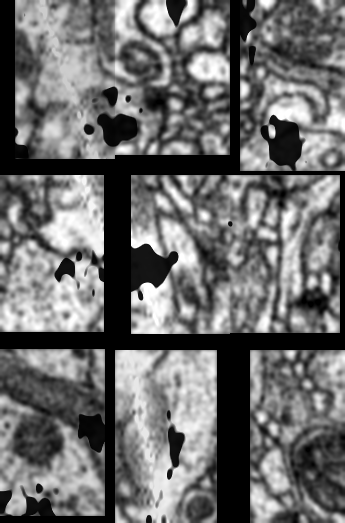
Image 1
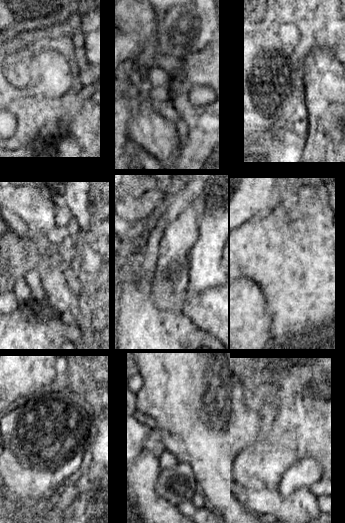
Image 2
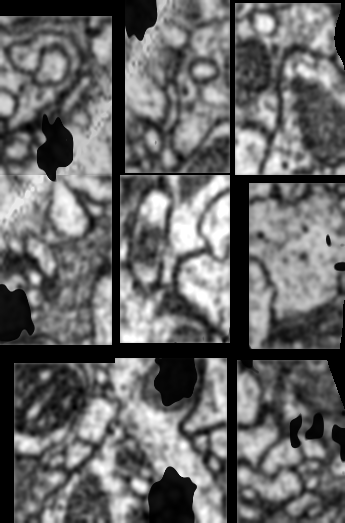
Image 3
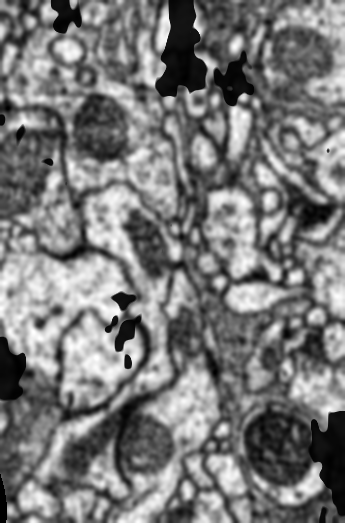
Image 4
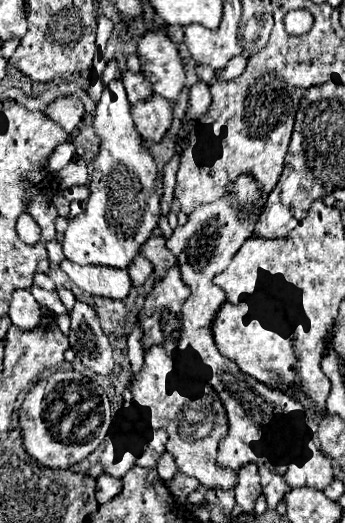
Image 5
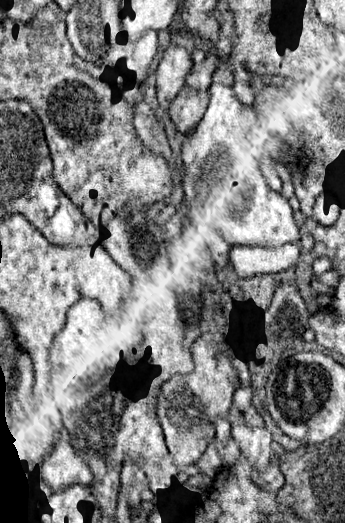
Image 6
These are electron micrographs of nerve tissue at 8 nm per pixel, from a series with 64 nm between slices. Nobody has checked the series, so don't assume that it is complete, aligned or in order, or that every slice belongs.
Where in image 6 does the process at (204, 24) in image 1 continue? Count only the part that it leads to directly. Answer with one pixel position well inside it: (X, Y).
(175, 64)

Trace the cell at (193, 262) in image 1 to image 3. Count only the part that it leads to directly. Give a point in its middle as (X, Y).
(148, 240)

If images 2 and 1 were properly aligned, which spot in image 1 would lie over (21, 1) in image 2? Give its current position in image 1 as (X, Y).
(308, 55)

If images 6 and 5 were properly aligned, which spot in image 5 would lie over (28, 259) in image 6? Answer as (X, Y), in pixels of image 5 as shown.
(312, 247)

